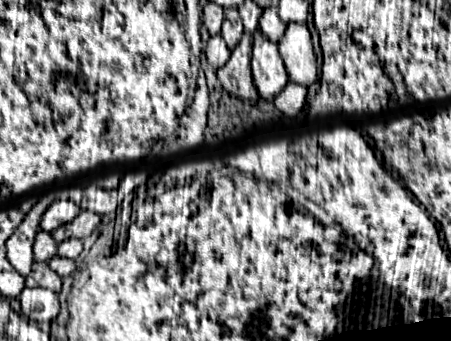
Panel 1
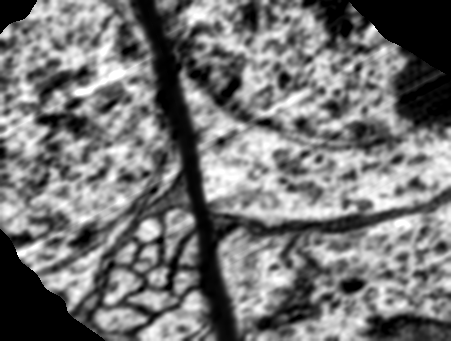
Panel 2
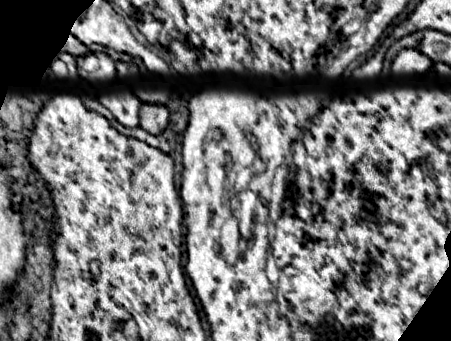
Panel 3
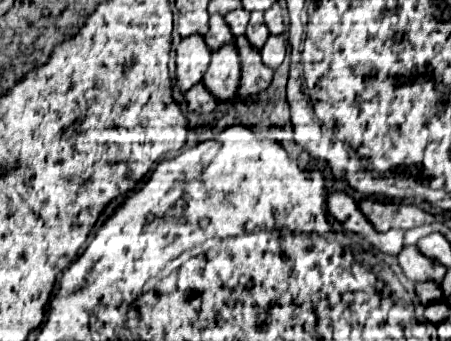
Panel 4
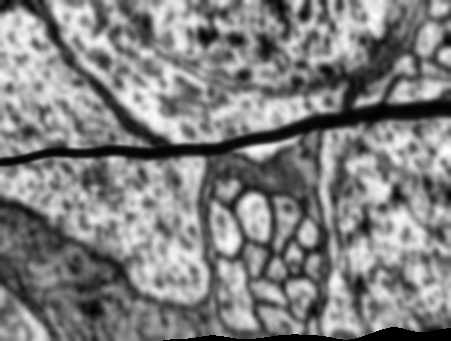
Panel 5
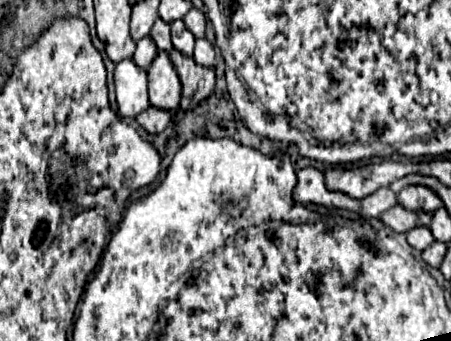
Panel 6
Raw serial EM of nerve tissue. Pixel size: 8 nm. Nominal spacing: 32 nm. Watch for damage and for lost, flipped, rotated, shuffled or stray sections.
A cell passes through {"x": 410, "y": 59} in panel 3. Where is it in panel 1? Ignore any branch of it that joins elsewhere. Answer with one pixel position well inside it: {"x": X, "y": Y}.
{"x": 62, "y": 212}

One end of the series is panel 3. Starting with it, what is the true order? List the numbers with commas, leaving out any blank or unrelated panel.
3, 5, 4, 2, 1, 6

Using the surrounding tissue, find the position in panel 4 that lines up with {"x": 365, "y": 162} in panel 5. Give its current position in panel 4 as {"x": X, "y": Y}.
{"x": 339, "y": 109}

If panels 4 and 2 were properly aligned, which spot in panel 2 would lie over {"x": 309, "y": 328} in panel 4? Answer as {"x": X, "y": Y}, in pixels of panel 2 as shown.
{"x": 265, "y": 7}

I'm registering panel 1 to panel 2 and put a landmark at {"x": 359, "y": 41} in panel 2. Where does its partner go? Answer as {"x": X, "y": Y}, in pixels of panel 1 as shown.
{"x": 286, "y": 319}

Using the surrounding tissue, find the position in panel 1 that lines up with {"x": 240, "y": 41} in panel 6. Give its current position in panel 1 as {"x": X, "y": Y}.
{"x": 180, "y": 53}

